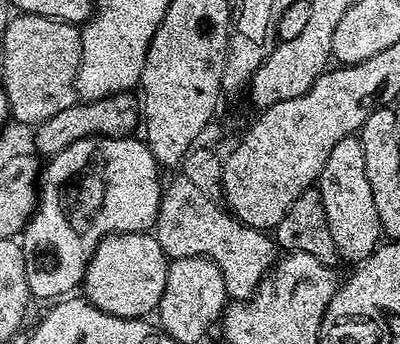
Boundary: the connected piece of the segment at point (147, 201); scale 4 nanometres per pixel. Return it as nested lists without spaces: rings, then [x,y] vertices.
[[[94,135],[92,137],[82,138],[74,141],[68,148],[63,148],[52,157],[47,159],[46,165],[43,167],[38,183],[38,197],[36,199],[36,211],[28,217],[28,223],[24,226],[22,233],[19,235],[18,241],[24,259],[26,260],[26,284],[30,288],[32,298],[52,298],[51,300],[59,299],[61,296],[68,296],[73,293],[72,290],[81,285],[84,281],[84,273],[88,267],[88,262],[92,258],[96,246],[101,242],[107,234],[139,234],[148,232],[155,227],[156,213],[160,207],[160,196],[162,193],[162,181],[160,182],[160,173],[162,167],[157,162],[156,157],[150,152],[147,141],[136,139],[136,136],[127,136],[112,138],[110,135]]]

